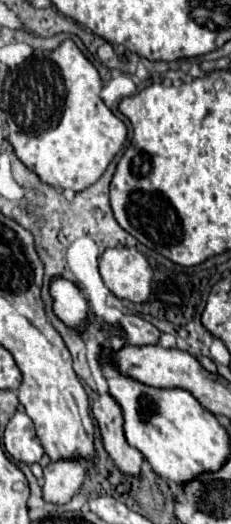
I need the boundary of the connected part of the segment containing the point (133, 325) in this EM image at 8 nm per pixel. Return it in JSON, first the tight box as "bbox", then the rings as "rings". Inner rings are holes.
{"bbox":[118,314,160,346],"rings":[[[128,314],[118,324],[122,326],[122,332],[128,344],[132,346],[150,346],[150,344],[158,344],[160,340],[160,330],[154,324],[142,320],[140,316]]]}

